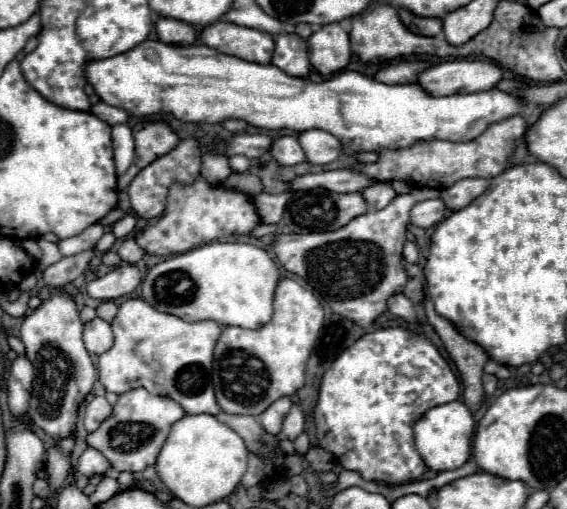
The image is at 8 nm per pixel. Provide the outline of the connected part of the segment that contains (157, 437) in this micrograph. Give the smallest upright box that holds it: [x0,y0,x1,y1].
[87,387,185,473]

